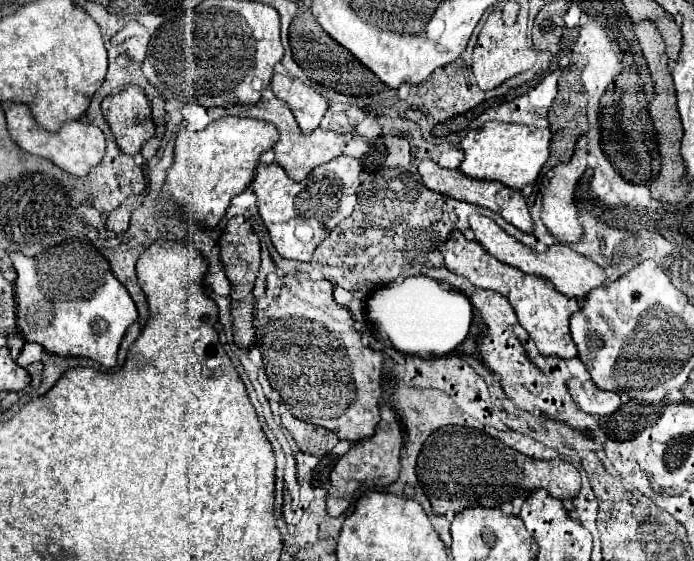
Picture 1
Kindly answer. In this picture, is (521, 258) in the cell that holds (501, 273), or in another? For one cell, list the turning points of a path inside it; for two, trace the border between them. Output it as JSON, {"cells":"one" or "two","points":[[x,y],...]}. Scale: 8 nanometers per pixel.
{"cells":"two","points":[[475,240],[497,260],[509,266],[519,268],[525,274],[542,276],[544,279],[552,282],[559,292],[580,301]]}

